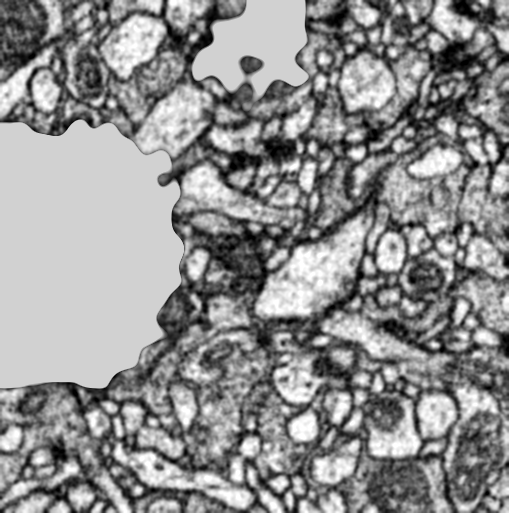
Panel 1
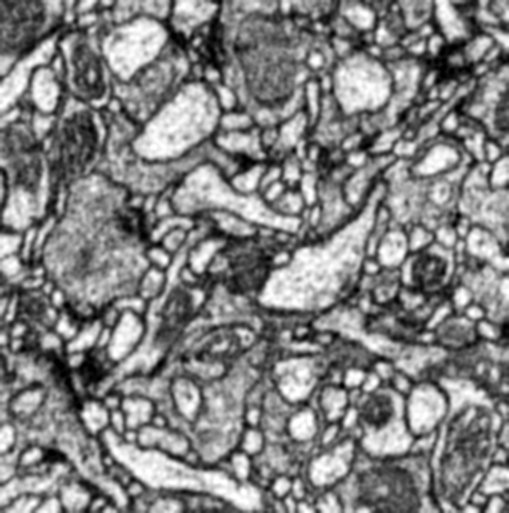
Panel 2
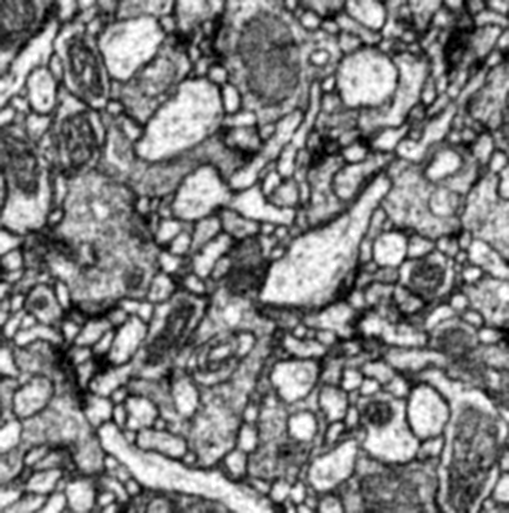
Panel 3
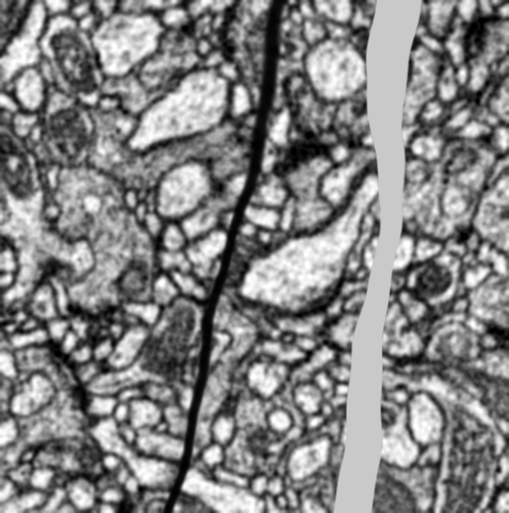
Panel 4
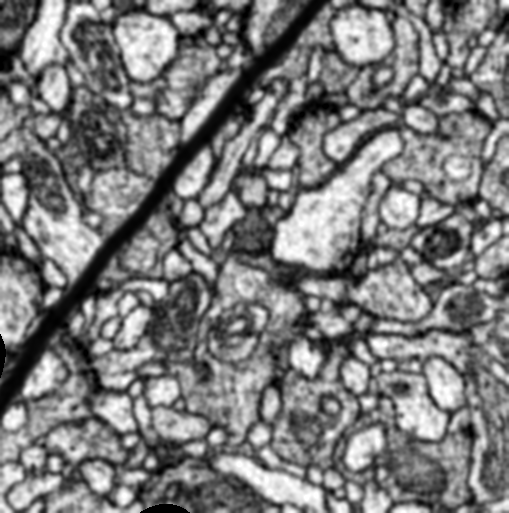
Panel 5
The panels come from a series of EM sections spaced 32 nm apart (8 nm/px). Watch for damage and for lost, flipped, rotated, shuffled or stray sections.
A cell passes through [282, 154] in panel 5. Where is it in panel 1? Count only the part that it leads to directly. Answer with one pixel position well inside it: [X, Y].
[287, 196]

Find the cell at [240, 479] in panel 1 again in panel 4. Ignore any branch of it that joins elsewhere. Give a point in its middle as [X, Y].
[213, 457]

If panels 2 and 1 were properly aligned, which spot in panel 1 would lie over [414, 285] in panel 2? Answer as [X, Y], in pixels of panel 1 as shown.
[414, 292]

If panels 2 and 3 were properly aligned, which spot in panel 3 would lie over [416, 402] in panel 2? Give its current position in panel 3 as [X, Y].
[418, 407]

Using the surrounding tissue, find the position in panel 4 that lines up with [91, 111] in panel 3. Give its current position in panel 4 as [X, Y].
[81, 107]

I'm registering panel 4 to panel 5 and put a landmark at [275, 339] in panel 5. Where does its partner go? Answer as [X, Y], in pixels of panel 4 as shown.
[232, 362]

